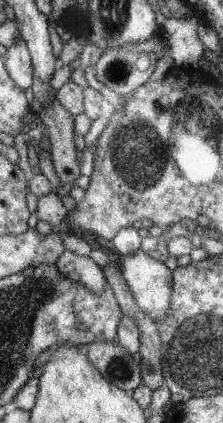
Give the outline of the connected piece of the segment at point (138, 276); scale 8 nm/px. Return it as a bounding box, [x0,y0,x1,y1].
[119,249,173,323]

